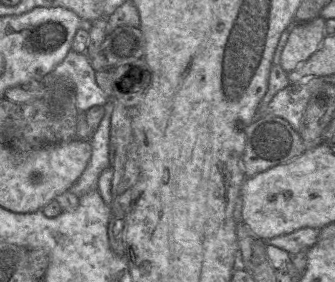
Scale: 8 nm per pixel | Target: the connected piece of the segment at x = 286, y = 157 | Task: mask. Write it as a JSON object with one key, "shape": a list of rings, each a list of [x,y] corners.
{"shape":[[[265,115],[254,119],[247,127],[245,151],[242,156],[243,170],[246,178],[255,176],[274,166],[285,164],[305,151],[303,141],[295,129],[283,118],[273,115]]]}

